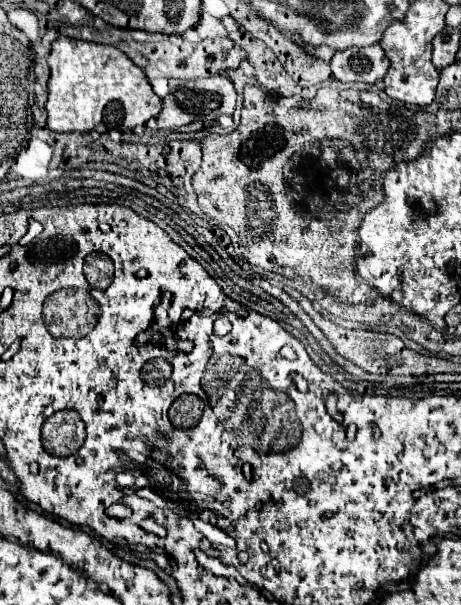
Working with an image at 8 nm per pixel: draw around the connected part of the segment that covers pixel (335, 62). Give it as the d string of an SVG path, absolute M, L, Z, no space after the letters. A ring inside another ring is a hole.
M380 44L366 48L346 48L338 50L330 62L334 76L340 82L364 82L374 84L382 80L390 68L390 60L386 58Z

